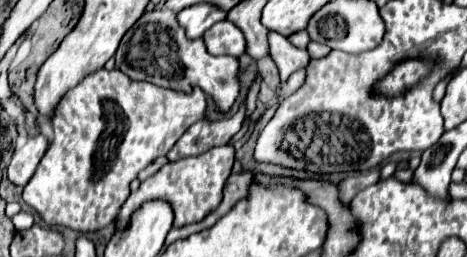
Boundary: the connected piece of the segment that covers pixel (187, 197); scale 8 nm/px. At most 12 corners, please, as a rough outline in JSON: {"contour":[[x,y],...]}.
{"contour":[[234,148],[168,162],[124,202],[118,228],[140,204],[166,200],[174,226],[200,222],[222,198]]}

